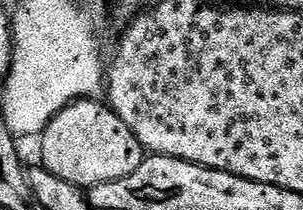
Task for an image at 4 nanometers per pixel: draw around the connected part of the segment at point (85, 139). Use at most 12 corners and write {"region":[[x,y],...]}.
{"region":[[101,99],[43,130],[41,167],[89,190],[128,178],[141,142]]}

